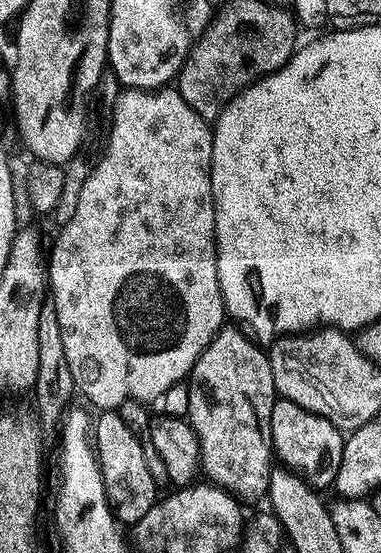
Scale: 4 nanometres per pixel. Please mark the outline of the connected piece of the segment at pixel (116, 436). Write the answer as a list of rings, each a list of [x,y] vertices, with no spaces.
[[[105,409],[98,415],[101,416],[91,427],[91,442],[97,452],[97,463],[101,466],[105,496],[109,498],[118,523],[136,525],[140,519],[147,517],[147,509],[157,504],[159,485],[151,477],[151,469],[147,469],[142,436],[131,433],[116,409]]]

